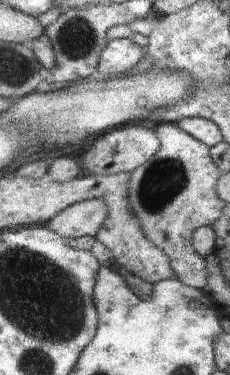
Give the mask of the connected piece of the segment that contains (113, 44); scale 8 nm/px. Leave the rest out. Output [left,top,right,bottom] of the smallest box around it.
[98,39,147,75]

